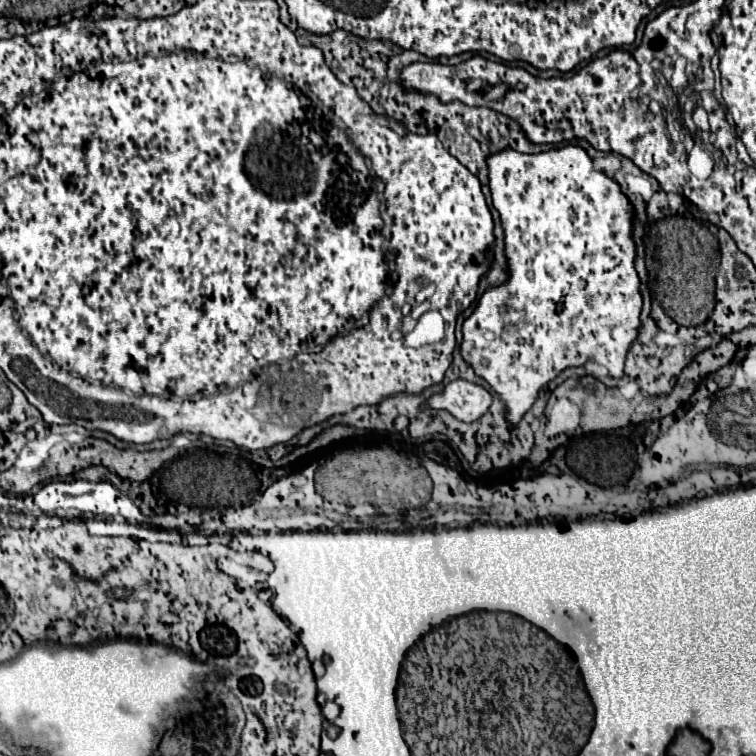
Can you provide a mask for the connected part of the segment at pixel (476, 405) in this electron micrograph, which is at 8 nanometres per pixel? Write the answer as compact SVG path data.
M462 378L444 386L442 392L424 400L420 410L446 410L462 422L478 420L490 406L490 392Z

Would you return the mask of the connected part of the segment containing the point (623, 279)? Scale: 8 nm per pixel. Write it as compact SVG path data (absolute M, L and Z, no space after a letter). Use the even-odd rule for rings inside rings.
M580 146L552 148L538 154L522 154L504 148L490 154L486 164L494 208L500 212L504 228L508 280L502 282L502 286L488 288L478 300L474 312L464 320L460 354L464 362L474 368L476 376L484 378L490 390L502 398L506 406L506 422L514 424L530 410L542 386L566 368L596 362L608 370L608 376L624 376L626 354L642 326L642 294L640 278L634 268L636 246L632 240L634 206L628 196L622 194L616 180L594 168L592 158ZM590 292L594 294L594 302L588 308L586 294ZM618 302L622 302L620 308L616 306Z

